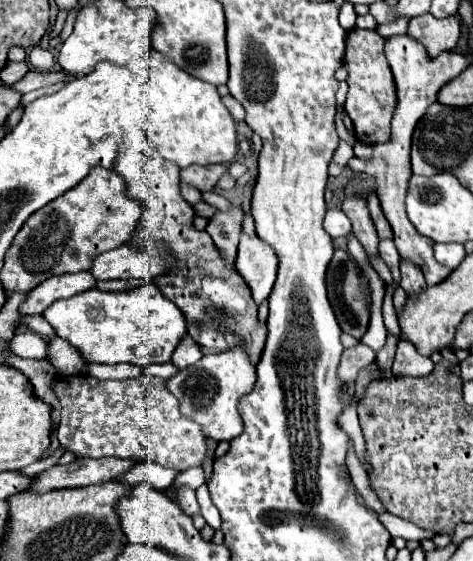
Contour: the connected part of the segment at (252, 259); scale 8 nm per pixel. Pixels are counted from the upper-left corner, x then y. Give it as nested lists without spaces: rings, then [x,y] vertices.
[[[242,233],[242,243],[238,249],[238,273],[248,283],[256,305],[270,297],[276,281],[276,269],[278,259],[274,257],[274,251],[262,239]]]

